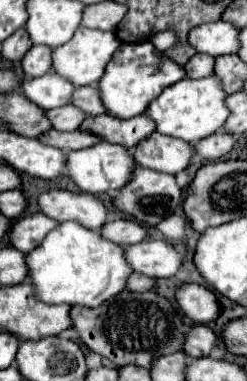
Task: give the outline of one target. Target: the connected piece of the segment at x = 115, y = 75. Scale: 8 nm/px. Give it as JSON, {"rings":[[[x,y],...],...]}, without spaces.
{"rings":[[[151,41],[145,43],[123,43],[119,51],[113,55],[109,61],[105,75],[99,81],[99,91],[101,91],[101,101],[107,107],[109,115],[129,119],[135,115],[141,115],[147,111],[149,103],[163,93],[169,85],[185,79],[185,69],[165,57],[161,51],[155,49]]]}

